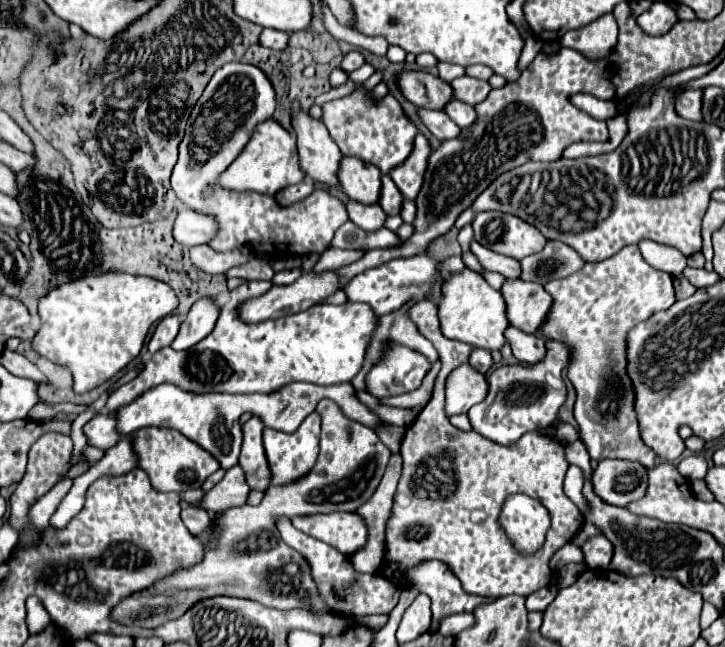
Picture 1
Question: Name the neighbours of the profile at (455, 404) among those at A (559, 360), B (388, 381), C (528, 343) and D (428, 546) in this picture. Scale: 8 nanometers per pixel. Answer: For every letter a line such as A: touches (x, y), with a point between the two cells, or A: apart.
A: touches (481, 400)
B: apart
C: apart
D: touches (445, 388)

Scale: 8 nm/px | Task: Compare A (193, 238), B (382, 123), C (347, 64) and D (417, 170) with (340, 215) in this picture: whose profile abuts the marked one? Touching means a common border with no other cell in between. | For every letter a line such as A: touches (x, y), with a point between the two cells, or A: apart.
A: touches (214, 220)
B: apart
C: apart
D: apart

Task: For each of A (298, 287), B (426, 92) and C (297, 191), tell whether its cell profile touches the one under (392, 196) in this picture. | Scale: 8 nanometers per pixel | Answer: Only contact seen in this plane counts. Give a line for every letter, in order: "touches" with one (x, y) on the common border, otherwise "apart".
A: apart
B: apart
C: apart

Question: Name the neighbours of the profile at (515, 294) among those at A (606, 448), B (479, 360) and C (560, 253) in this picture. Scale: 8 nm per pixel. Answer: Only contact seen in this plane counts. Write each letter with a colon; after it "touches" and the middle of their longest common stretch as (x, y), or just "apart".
A: touches (550, 307)
B: apart
C: touches (531, 281)

